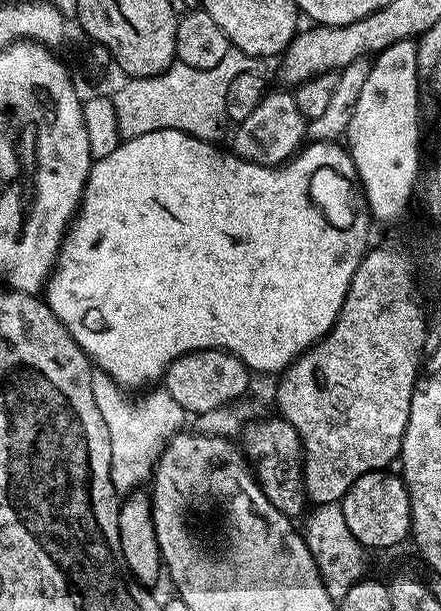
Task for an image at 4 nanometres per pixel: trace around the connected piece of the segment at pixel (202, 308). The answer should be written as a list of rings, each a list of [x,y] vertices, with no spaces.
[[[161,129],[145,133],[136,139],[123,139],[113,153],[92,162],[91,172],[83,190],[83,200],[79,203],[78,212],[71,220],[70,227],[67,228],[67,236],[63,238],[59,257],[55,260],[55,270],[47,280],[45,302],[50,305],[61,325],[69,329],[73,341],[77,341],[77,345],[92,364],[124,389],[143,386],[146,388],[155,383],[154,379],[162,380],[166,376],[167,366],[177,357],[187,355],[190,351],[222,349],[238,355],[241,362],[252,372],[286,371],[290,363],[295,362],[317,340],[324,339],[330,333],[353,281],[353,273],[357,273],[357,265],[369,250],[367,234],[371,231],[373,220],[366,206],[360,205],[351,219],[351,224],[343,227],[344,225],[330,223],[323,216],[322,209],[311,200],[311,178],[313,173],[317,173],[317,169],[333,169],[344,184],[359,183],[357,165],[350,150],[342,142],[308,142],[298,154],[278,167],[257,165],[253,161],[245,161],[230,150],[227,151],[222,151],[214,142],[198,139],[189,133],[181,133],[177,129]]]

